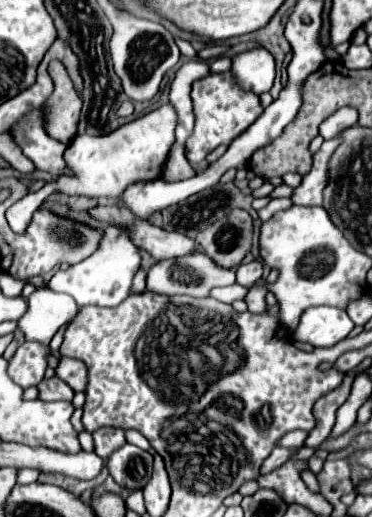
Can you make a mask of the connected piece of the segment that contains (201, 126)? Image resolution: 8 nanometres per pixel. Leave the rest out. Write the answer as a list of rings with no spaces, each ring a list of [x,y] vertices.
[[[220,72],[220,74],[208,74],[206,78],[200,78],[192,84],[192,104],[194,104],[194,132],[186,140],[186,158],[190,162],[204,160],[214,148],[220,144],[230,144],[236,136],[244,132],[260,114],[262,106],[254,92],[242,90],[238,82],[234,80],[232,72]]]

